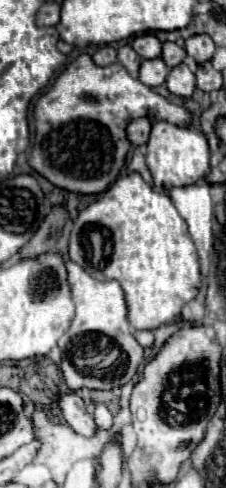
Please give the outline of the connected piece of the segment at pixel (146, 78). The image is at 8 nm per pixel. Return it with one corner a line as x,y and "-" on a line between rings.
160,57
144,59
142,65
140,65
140,81
144,85
148,85
148,87
158,87
158,85
162,85
166,81
168,71
170,69
166,67
166,63

